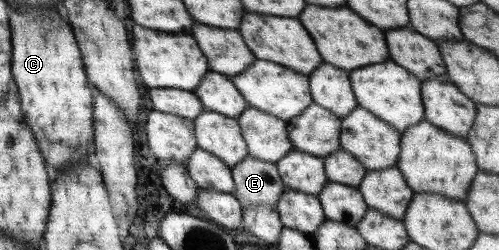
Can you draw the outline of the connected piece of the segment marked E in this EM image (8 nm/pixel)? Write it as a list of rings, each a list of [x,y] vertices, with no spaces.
[[[246,156],[231,168],[234,190],[232,194],[241,208],[265,205],[274,207],[286,190],[275,164]]]

